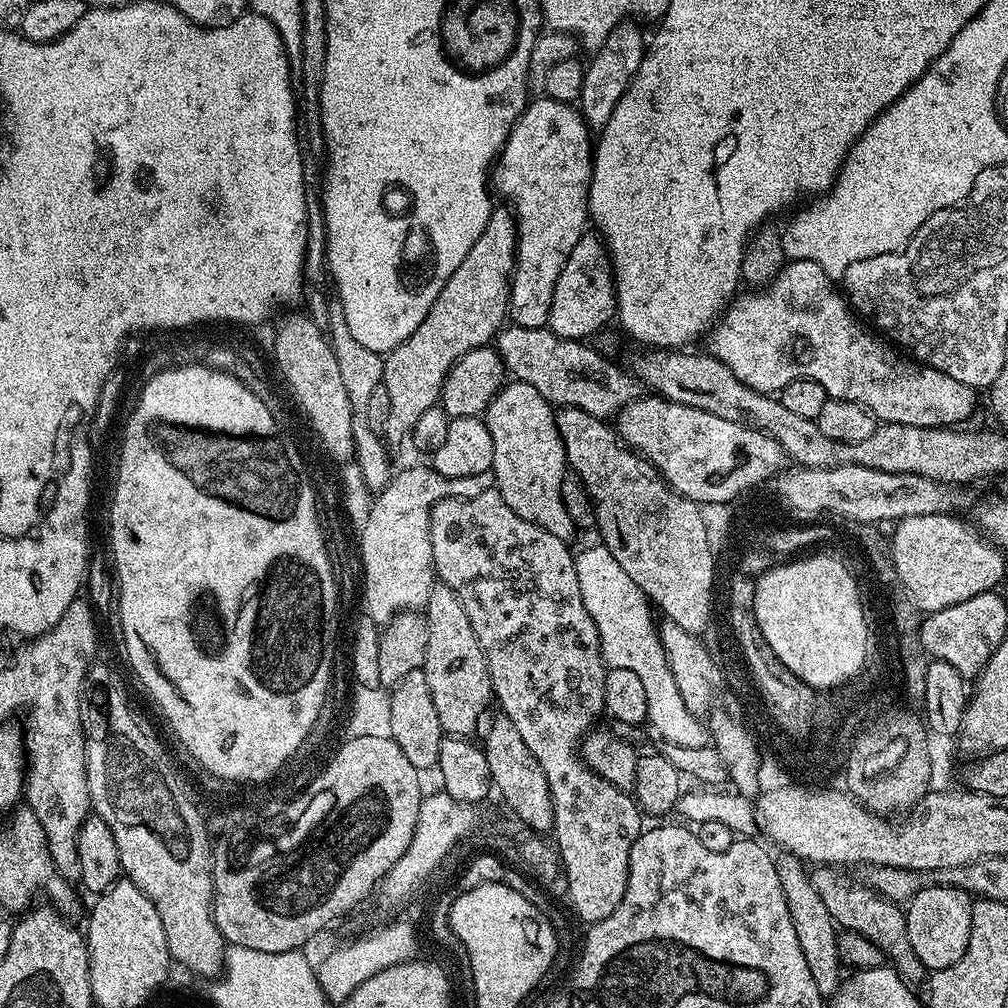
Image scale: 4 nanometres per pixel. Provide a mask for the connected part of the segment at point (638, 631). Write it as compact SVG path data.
M596 542L593 548L577 551L575 557L582 602L590 618L594 618L594 626L600 635L600 659L608 668L625 668L638 674L646 690L647 727L652 727L665 744L709 747L707 727L686 710L686 702L682 702L682 694L678 694L678 682L674 682L674 674L670 674L658 624L655 619L652 621L653 609L644 591L632 581L626 570L622 570L622 566L618 566L614 554L610 554L603 543Z

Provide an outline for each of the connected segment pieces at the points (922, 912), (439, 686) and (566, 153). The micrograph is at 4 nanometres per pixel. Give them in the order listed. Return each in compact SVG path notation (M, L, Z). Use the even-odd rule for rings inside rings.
M930 884L907 901L904 917L910 946L929 973L954 966L970 942L970 918L974 900L969 893L946 884Z
M433 583L430 598L422 609L428 621L430 642L426 642L426 658L422 671L430 686L430 698L438 710L438 722L449 736L471 737L480 724L488 703L493 703L492 680L488 677L488 663L474 638L474 626L458 602L458 594L450 586Z
M533 99L516 119L494 165L495 191L500 191L509 200L505 201L514 206L516 218L516 269L512 271L510 320L518 328L543 328L547 325L554 282L558 282L558 274L562 274L562 266L566 266L570 250L574 250L586 234L587 228L584 227L590 224L588 187L592 185L593 133L573 105L539 99Z

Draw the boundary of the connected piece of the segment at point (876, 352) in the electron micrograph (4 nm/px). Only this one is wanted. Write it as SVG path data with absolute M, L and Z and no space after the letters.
M794 260L785 263L784 268L775 276L771 285L763 290L748 290L748 293L737 295L732 303L724 310L724 315L712 325L707 333L708 340L707 351L721 360L730 368L734 374L734 378L738 378L746 386L750 386L756 392L766 392L769 394L780 393L790 382L795 380L813 380L818 382L818 386L822 386L822 390L826 390L826 394L833 400L845 400L851 404L862 404L877 421L885 424L905 424L906 426L918 426L919 428L950 428L953 426L963 425L963 420L968 420L972 416L972 411L976 408L977 389L966 386L962 382L958 382L958 378L950 378L950 374L942 374L936 368L929 368L928 365L917 362L915 359L908 358L904 361L892 347L889 346L879 335L871 336L862 325L861 321L854 315L853 309L850 307L847 299L842 295L841 289L834 285L833 277L826 274L826 270L822 270L822 266L818 266L809 260Z

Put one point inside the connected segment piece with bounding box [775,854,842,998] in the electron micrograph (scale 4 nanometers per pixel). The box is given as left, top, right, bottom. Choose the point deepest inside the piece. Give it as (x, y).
(817, 932)

